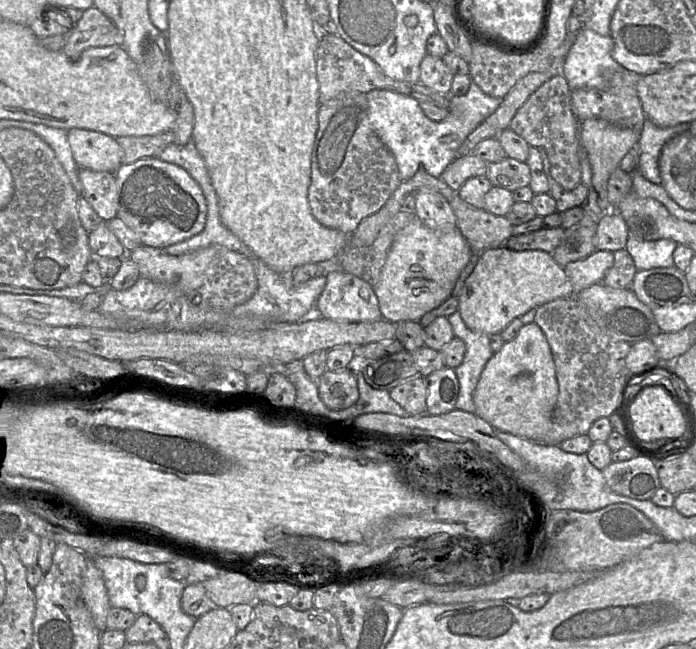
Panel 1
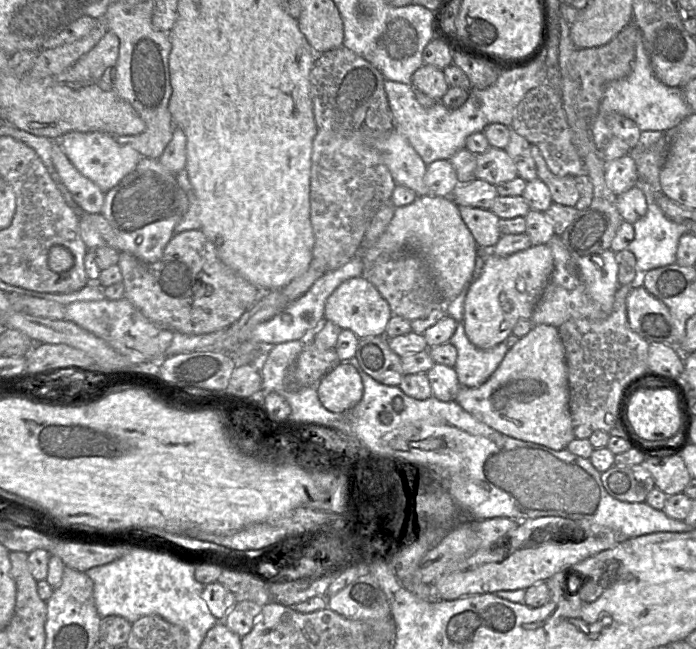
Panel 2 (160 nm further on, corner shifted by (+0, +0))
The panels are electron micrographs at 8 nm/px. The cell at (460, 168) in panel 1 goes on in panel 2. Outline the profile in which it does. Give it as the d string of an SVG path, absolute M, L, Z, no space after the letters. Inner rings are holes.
M448 159L436 160L427 166L424 184L428 196L450 197L458 186L456 172Z

